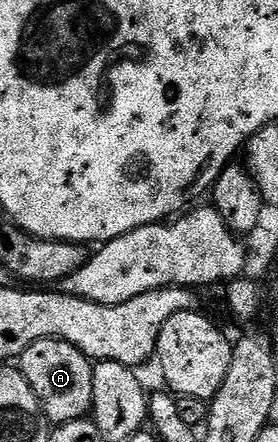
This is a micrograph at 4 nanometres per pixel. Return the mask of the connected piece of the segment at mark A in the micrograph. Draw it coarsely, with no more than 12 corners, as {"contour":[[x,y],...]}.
{"contour":[[40,340],[19,370],[50,425],[86,419],[94,361]]}

